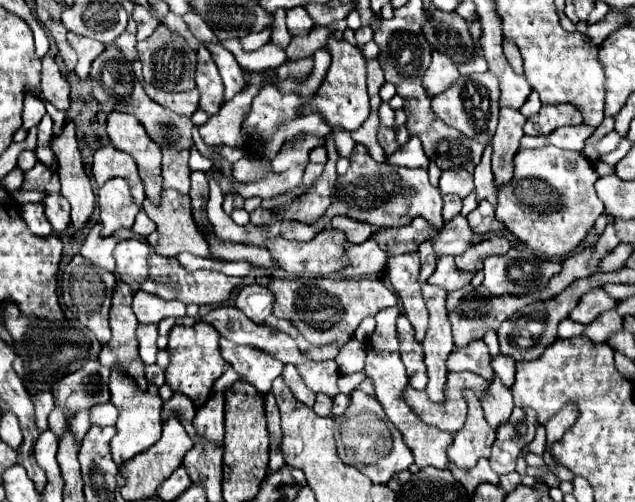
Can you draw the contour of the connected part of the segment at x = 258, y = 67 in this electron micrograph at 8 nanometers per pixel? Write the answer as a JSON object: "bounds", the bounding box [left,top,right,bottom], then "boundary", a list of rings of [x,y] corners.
{"bounds":[222,39,286,71],"boundary":[[[228,39],[222,43],[228,51],[232,51],[232,55],[236,57],[236,61],[246,69],[246,71],[262,71],[268,67],[278,67],[282,65],[284,57],[286,57],[285,50],[276,47],[273,43],[268,43],[257,50],[257,53],[246,53],[240,47],[238,39]]]}

